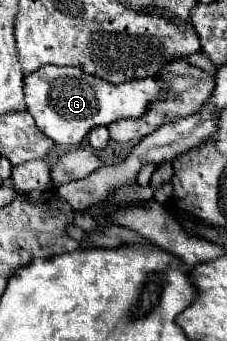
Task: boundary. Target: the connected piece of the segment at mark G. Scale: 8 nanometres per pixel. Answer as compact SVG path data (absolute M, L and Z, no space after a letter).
M44 66L40 72L24 78L24 94L28 112L36 120L36 126L56 144L78 146L84 136L96 126L108 126L122 118L140 118L146 114L154 100L162 100L168 92L154 78L132 80L132 84L104 84L94 76L84 74L80 68L56 68Z

